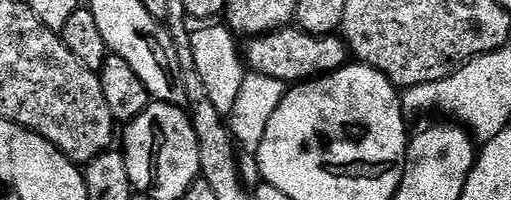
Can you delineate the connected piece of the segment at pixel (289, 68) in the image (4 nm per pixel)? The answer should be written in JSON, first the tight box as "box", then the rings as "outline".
{"box":[244,26,348,86],"outline":[[[287,26],[266,36],[255,36],[247,44],[250,45],[244,48],[244,60],[249,71],[280,79],[287,86],[327,76],[329,72],[340,70],[348,63],[348,49],[341,35],[317,36],[297,26]]]}

